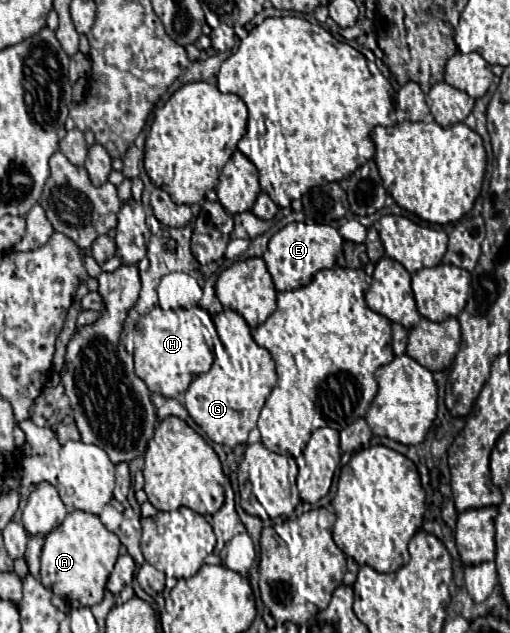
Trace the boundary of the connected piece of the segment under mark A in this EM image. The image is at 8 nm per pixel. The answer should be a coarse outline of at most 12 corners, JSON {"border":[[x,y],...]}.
{"border":[[70,511],[42,549],[40,581],[64,613],[100,603],[120,539]]}

